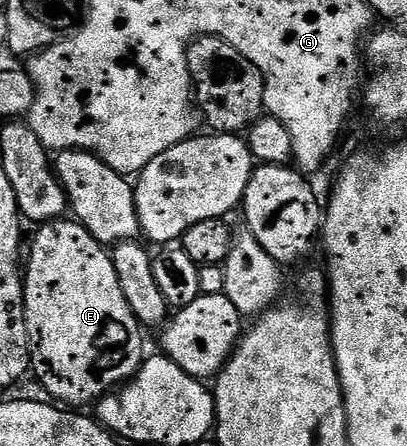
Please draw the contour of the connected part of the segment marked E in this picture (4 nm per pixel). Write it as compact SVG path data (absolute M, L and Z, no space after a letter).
M56 220L45 222L38 227L35 239L31 242L31 263L26 263L23 274L23 299L25 300L25 320L31 337L31 370L39 377L39 382L52 394L50 397L56 403L66 404L71 408L87 408L90 404L98 403L104 394L110 394L116 388L122 387L135 377L143 366L145 351L143 351L144 327L133 316L133 308L129 308L129 300L125 300L125 292L121 292L121 284L117 280L117 272L113 268L113 260L103 243L98 242L80 222L74 220Z

